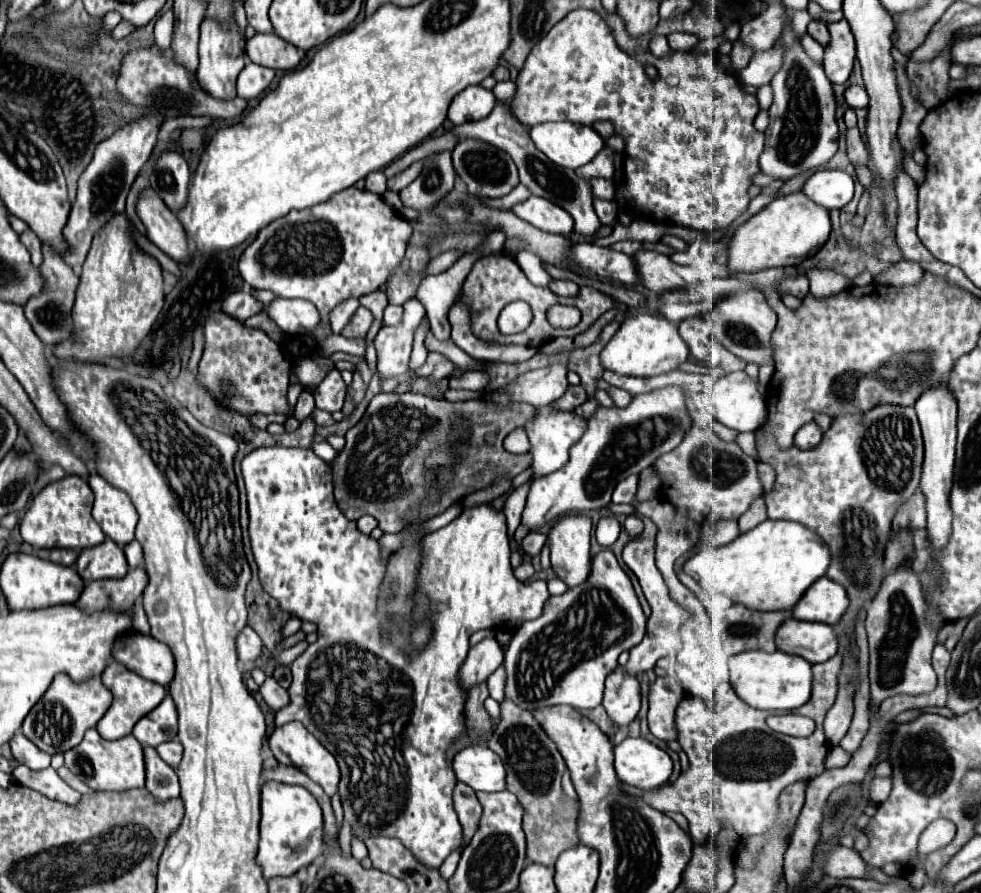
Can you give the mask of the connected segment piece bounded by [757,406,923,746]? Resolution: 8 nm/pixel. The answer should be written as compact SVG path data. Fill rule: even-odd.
M877 406L861 416L835 418L815 448L805 452L793 450L793 462L783 462L783 452L777 452L771 434L761 434L757 444L759 458L777 474L773 490L765 494L769 518L799 522L819 534L831 552L831 566L825 576L841 584L849 596L849 608L835 626L839 650L843 654L839 692L825 716L825 736L837 746L849 730L853 694L861 684L857 650L851 652L847 636L855 634L859 610L871 604L881 586L883 552L889 540L891 520L897 508L917 492L923 466L921 428L911 406Z

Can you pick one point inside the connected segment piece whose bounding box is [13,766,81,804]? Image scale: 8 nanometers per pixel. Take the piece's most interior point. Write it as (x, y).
(47, 781)

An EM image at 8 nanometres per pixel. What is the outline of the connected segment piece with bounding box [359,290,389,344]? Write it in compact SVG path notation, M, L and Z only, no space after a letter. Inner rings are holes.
M371 292L371 294L367 294L367 296L361 296L359 298L359 302L365 306L365 308L369 308L371 310L371 314L373 314L373 326L371 326L371 330L368 331L366 335L366 344L371 342L379 332L381 326L383 326L383 310L387 308L387 296L383 294L383 292Z

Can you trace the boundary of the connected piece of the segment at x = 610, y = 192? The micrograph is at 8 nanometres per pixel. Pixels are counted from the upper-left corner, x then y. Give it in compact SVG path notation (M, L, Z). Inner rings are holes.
M593 178L589 180L591 188L593 188L593 196L595 198L605 198L605 200L613 200L615 196L615 188L611 180L603 180L603 178Z

